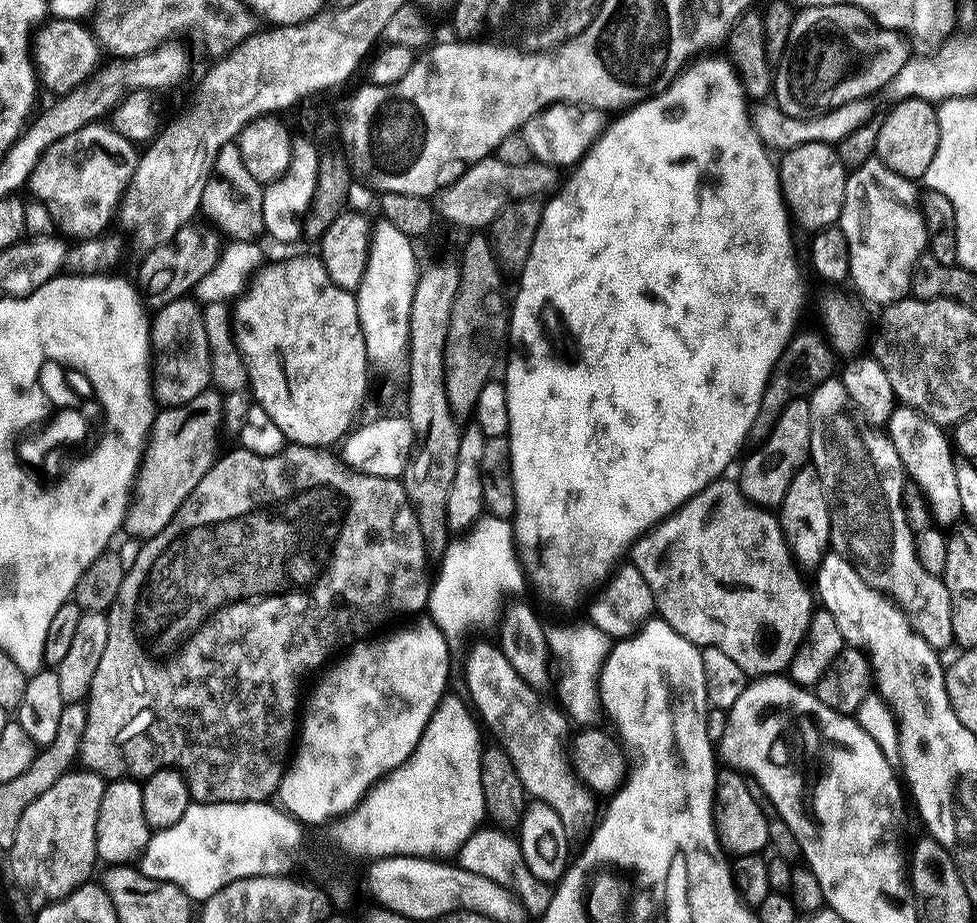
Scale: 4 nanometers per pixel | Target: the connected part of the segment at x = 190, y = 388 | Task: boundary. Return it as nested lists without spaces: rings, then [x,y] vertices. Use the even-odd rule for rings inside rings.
[[[182,295],[174,302],[163,304],[155,309],[151,317],[152,350],[152,389],[157,405],[164,408],[182,406],[190,398],[209,391],[212,384],[210,366],[210,342],[206,342],[206,322],[203,307]]]

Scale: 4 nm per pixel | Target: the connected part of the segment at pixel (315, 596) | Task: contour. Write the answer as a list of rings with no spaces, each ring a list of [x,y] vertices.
[[[289,443],[273,456],[259,456],[243,446],[226,452],[210,466],[206,478],[202,478],[194,494],[190,494],[178,514],[174,514],[166,530],[147,537],[127,565],[122,590],[118,590],[118,598],[114,598],[106,613],[106,651],[98,661],[98,670],[94,670],[86,695],[86,734],[82,734],[78,757],[85,769],[99,773],[108,782],[127,776],[147,778],[163,768],[177,769],[184,773],[192,799],[198,804],[258,802],[275,797],[290,763],[290,749],[298,732],[296,699],[300,696],[300,679],[307,672],[323,669],[341,650],[371,637],[371,632],[382,627],[391,616],[423,613],[432,593],[428,546],[416,510],[399,479],[365,477],[349,472],[332,458],[331,451],[301,444]]]

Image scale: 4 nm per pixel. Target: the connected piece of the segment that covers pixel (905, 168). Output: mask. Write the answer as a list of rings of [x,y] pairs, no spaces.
[[[910,98],[909,100],[895,101],[891,107],[892,109],[885,116],[882,116],[880,120],[875,159],[883,162],[894,174],[904,176],[908,181],[919,181],[926,174],[926,169],[930,166],[930,162],[934,162],[934,150],[938,150],[938,114],[936,113],[936,104],[930,100]]]

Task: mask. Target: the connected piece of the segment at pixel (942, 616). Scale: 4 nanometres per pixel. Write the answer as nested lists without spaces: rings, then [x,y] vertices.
[[[838,378],[822,382],[807,397],[810,406],[810,463],[822,478],[822,490],[826,490],[826,502],[830,510],[831,551],[846,558],[858,570],[858,574],[871,588],[883,592],[898,605],[910,626],[931,648],[943,650],[952,639],[952,611],[950,594],[943,579],[922,570],[922,562],[916,557],[916,538],[906,522],[904,501],[906,473],[894,450],[894,442],[887,431],[873,426],[864,419],[846,394],[846,386]]]

